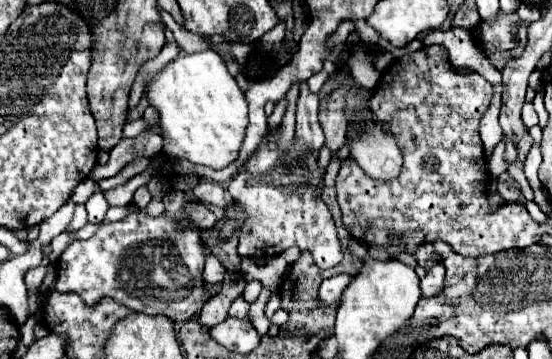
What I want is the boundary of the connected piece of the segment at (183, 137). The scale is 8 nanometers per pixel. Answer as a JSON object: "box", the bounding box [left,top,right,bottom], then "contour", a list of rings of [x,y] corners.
{"box":[145,50,249,170],"contour":[[[207,50],[207,54],[181,54],[157,72],[147,84],[145,96],[161,114],[165,130],[163,152],[171,158],[223,170],[237,160],[249,124],[245,96],[229,74],[225,60]]]}

